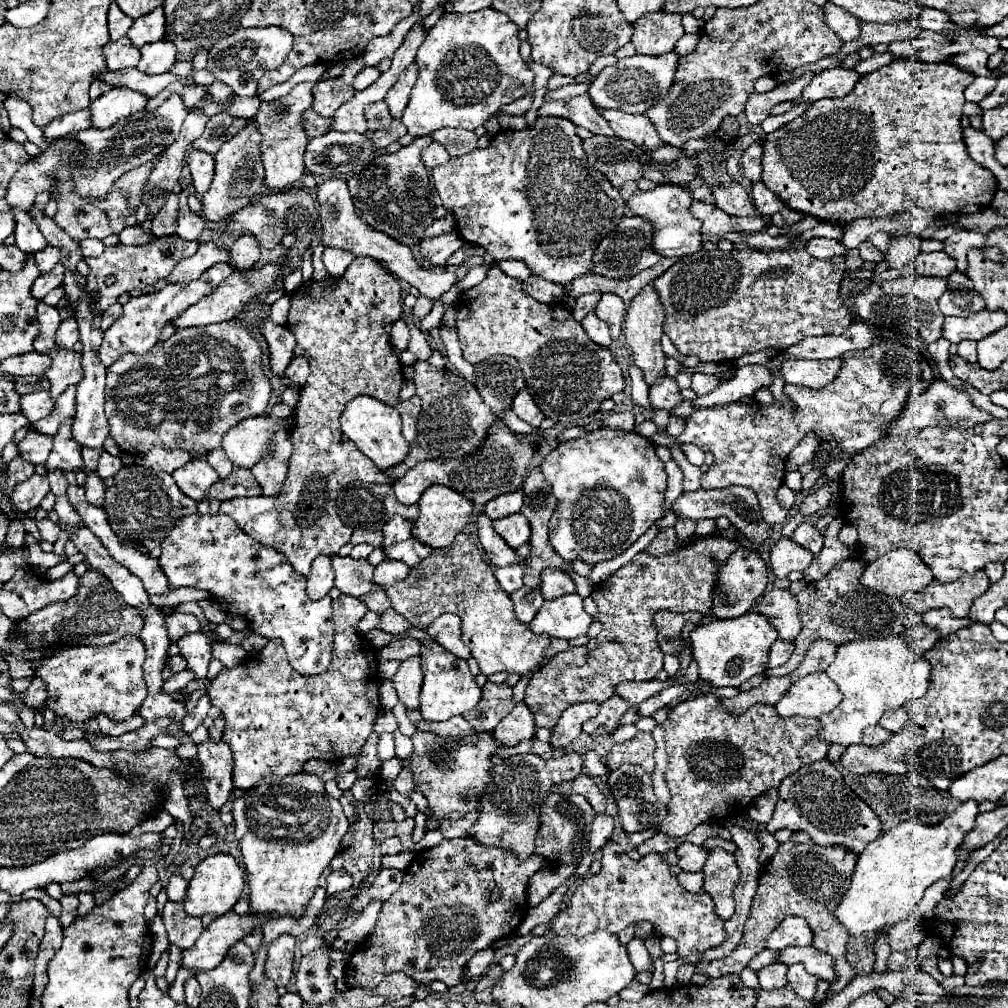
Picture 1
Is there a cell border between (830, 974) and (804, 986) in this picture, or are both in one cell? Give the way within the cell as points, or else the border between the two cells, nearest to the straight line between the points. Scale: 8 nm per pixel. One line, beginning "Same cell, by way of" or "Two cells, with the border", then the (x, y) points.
Two cells, with the border (789, 966), (795, 965), (796, 963), (801, 963), (808, 970), (808, 973), (818, 976), (819, 979)

